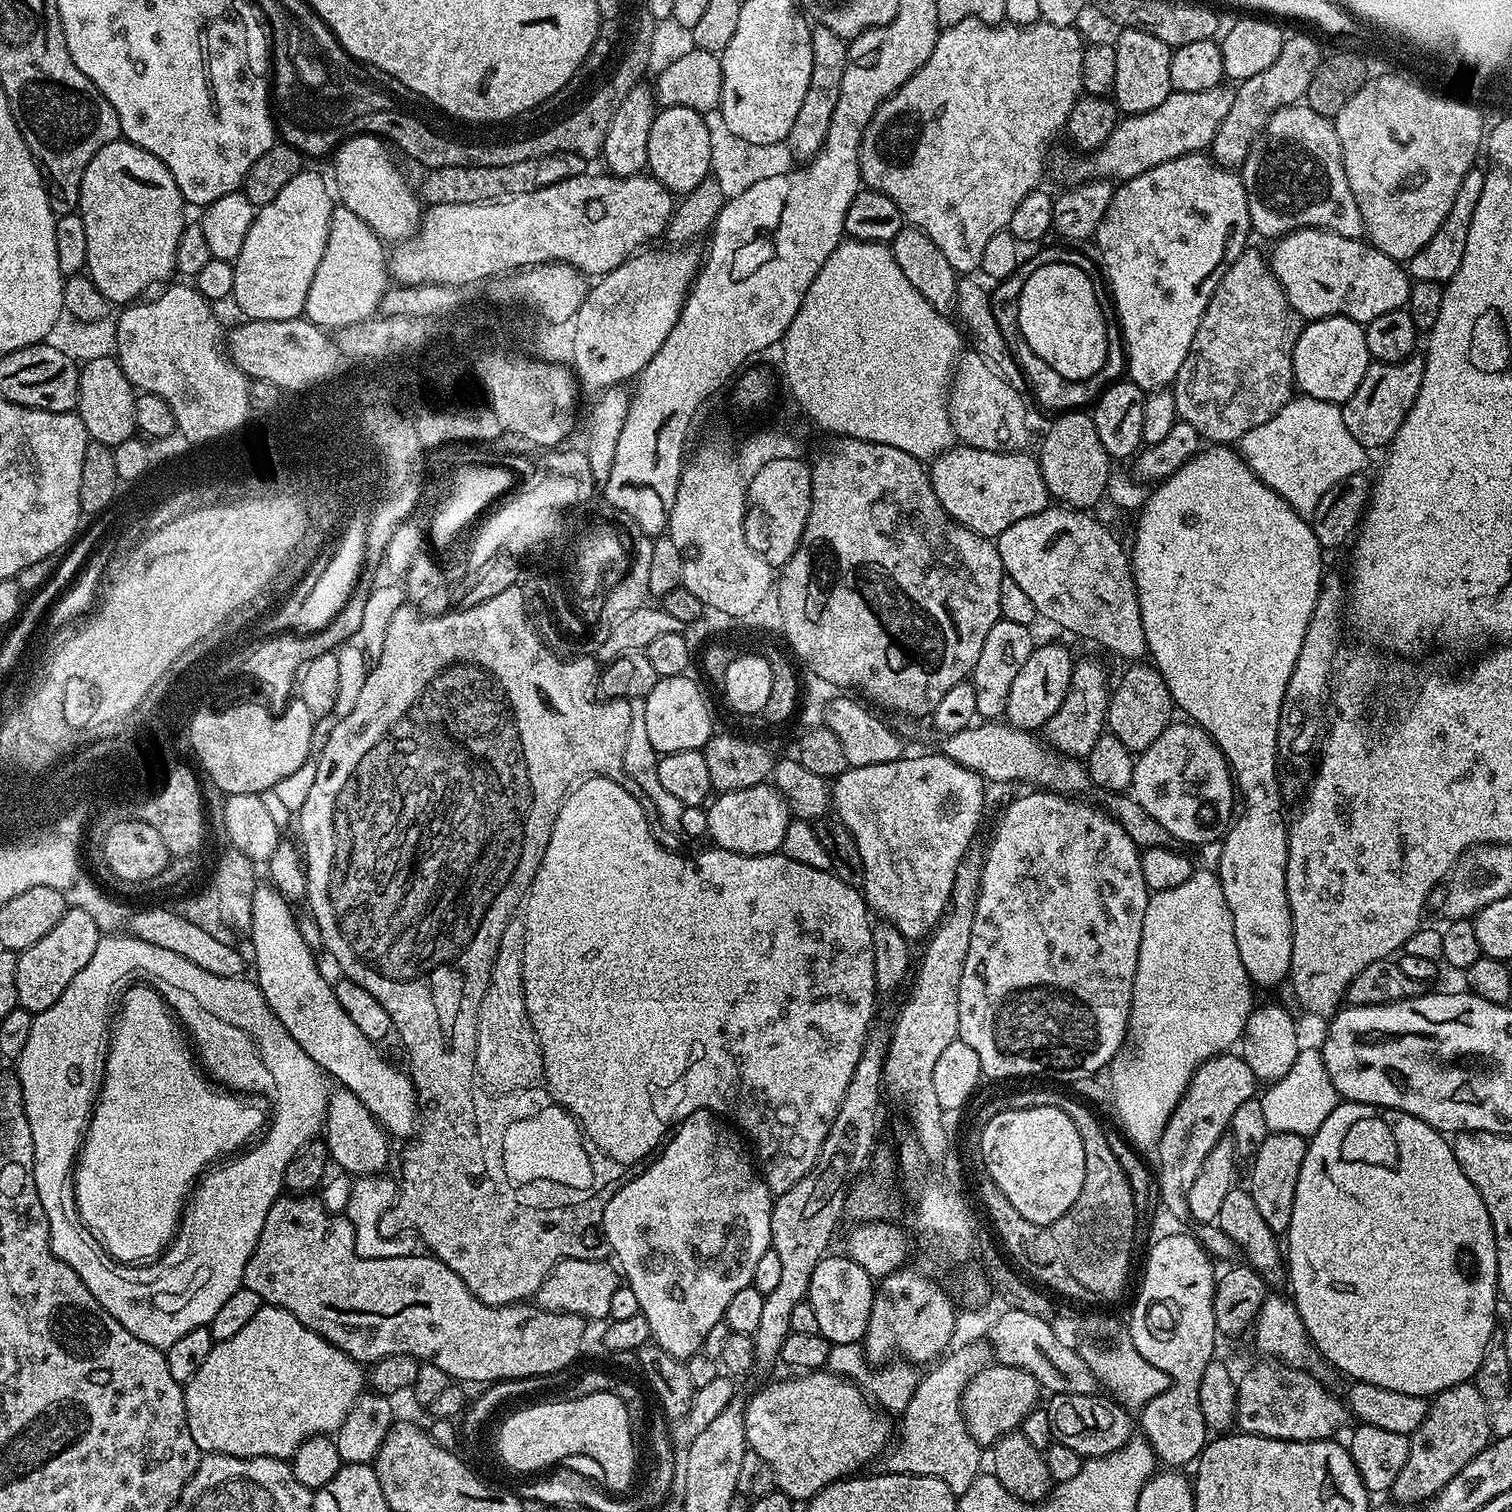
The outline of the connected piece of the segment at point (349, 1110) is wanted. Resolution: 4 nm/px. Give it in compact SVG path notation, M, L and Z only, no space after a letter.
M336 1090L328 1097L328 1119L322 1139L328 1145L328 1154L333 1165L349 1177L375 1176L383 1173L388 1164L389 1137L380 1127L376 1117L362 1106L353 1092Z

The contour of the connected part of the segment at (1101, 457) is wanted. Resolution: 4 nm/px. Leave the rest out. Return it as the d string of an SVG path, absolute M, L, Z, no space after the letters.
M1069 410L1057 415L1055 419L1040 444L1040 452L1038 451L1042 478L1048 487L1049 497L1072 510L1092 510L1100 499L1102 501L1105 499L1108 491L1110 457L1106 446L1102 446L1102 438L1098 438L1098 430L1094 430L1094 422L1087 411Z

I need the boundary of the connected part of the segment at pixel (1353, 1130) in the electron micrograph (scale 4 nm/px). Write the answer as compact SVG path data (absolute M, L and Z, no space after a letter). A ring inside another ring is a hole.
M1337 1103L1336 1108L1330 1114L1330 1118L1326 1118L1326 1122L1322 1122L1322 1126L1318 1126L1318 1130L1308 1140L1306 1158L1302 1158L1302 1170L1298 1170L1298 1190L1294 1190L1294 1214L1290 1214L1290 1226L1286 1233L1286 1239L1288 1239L1288 1248L1286 1244L1286 1272L1288 1268L1288 1280L1292 1283L1290 1296L1296 1305L1298 1314L1301 1316L1305 1330L1308 1332L1308 1339L1312 1341L1317 1352L1327 1363L1329 1360L1338 1371L1345 1372L1346 1375L1352 1376L1348 1378L1361 1384L1373 1384L1374 1386L1382 1386L1386 1390L1398 1390L1398 1394L1414 1394L1425 1398L1431 1398L1437 1392L1445 1392L1448 1388L1453 1388L1459 1384L1469 1383L1475 1377L1485 1356L1489 1355L1488 1343L1491 1342L1492 1335L1496 1332L1496 1300L1498 1301L1496 1235L1492 1229L1492 1219L1486 1210L1486 1202L1482 1202L1482 1194L1478 1194L1478 1190L1474 1190L1474 1182L1470 1182L1470 1178L1466 1178L1466 1174L1462 1174L1462 1166L1458 1166L1458 1158L1454 1158L1454 1150L1451 1143L1446 1139L1445 1133L1437 1132L1426 1122L1422 1122L1405 1112L1399 1112L1396 1108L1379 1108L1376 1104ZM1460 1251L1469 1252L1472 1255L1472 1260L1476 1263L1476 1273L1473 1276L1467 1276L1460 1269Z

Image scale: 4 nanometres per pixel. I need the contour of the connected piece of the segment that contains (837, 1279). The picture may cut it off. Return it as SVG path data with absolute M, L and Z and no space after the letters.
M825 1255L823 1260L814 1266L814 1274L810 1278L810 1286L806 1299L814 1306L814 1314L818 1317L820 1335L834 1344L860 1344L866 1334L866 1326L870 1322L874 1281L847 1255Z

